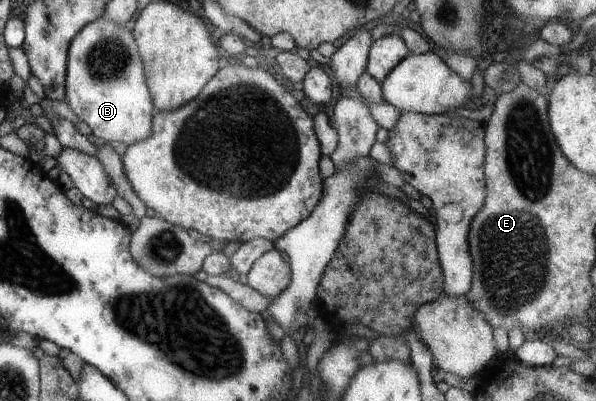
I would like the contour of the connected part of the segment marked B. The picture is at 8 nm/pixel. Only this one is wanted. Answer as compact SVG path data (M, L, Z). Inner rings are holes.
M99 17L86 24L70 42L66 66L65 100L71 110L86 122L93 134L107 143L132 142L144 139L152 131L152 118L156 112L146 83L144 64L132 31L125 25Z

